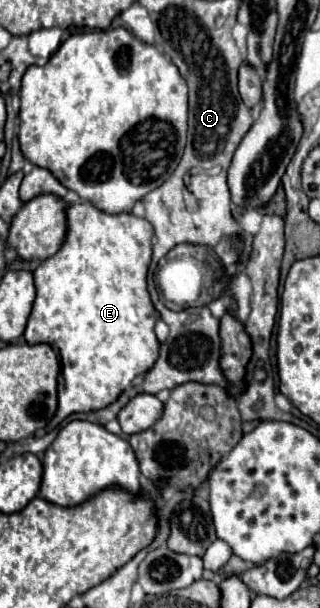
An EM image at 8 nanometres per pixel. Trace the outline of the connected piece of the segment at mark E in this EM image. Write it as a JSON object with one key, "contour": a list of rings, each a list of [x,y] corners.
{"contour":[[[91,203],[65,209],[67,235],[61,249],[33,273],[37,299],[27,321],[29,345],[49,343],[61,357],[63,391],[49,425],[57,427],[71,413],[107,407],[133,379],[157,361],[159,341],[153,333],[159,313],[147,291],[153,227],[131,213],[109,215]]]}

